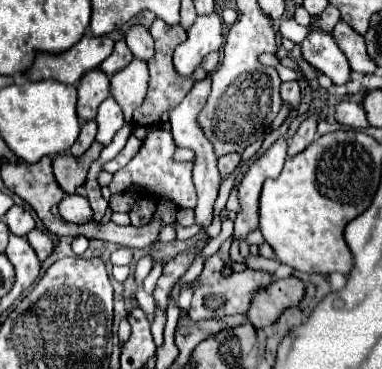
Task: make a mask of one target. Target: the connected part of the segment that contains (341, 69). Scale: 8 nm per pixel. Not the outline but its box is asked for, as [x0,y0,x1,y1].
[301,31,351,85]

